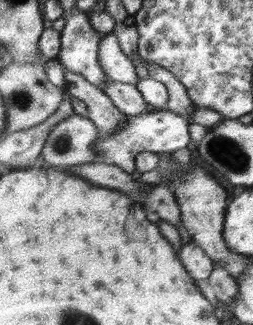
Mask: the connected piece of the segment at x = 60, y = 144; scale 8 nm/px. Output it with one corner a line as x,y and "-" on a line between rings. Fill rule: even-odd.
71,114
51,128
41,159
51,166
63,167
99,160
93,151
99,136
99,129
88,117

